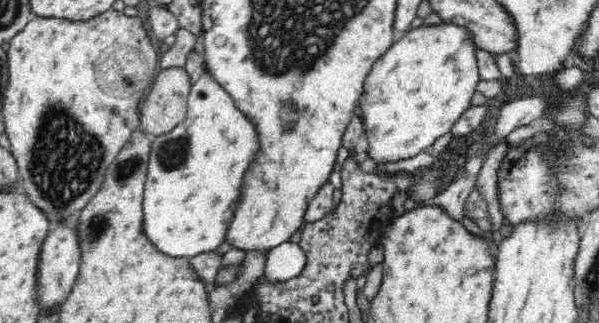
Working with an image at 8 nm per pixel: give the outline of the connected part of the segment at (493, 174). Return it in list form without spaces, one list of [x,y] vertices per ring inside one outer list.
[[[505,143],[497,145],[495,149],[491,149],[491,153],[485,159],[485,165],[483,165],[481,173],[479,173],[479,179],[477,179],[474,189],[479,191],[481,197],[487,201],[487,207],[489,207],[489,213],[491,213],[491,221],[493,221],[493,229],[490,231],[493,234],[498,233],[505,219],[497,191],[497,171],[507,149],[508,146]]]

